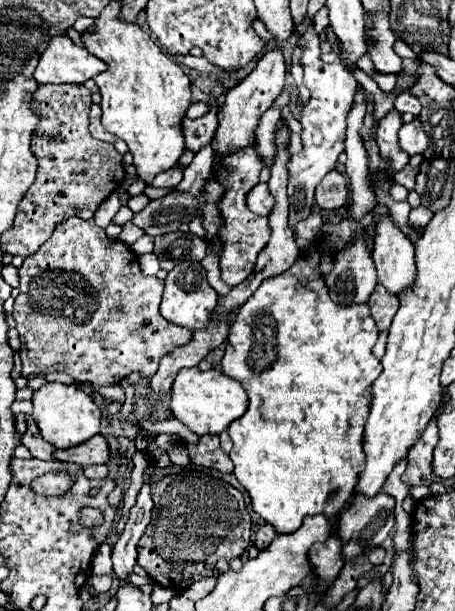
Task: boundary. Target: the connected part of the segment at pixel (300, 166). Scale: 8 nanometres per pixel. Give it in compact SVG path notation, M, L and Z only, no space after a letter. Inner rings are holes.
M310 27L302 39L298 41L306 49L302 57L304 67L304 85L310 89L312 97L302 109L302 151L290 159L288 165L288 201L290 201L290 215L288 225L294 229L300 219L306 219L310 215L310 207L314 201L314 189L324 179L324 175L336 167L338 155L344 151L344 133L346 133L346 113L352 105L354 91L358 87L358 81L342 67L342 65L330 65L320 59L318 53L318 37L314 29Z

